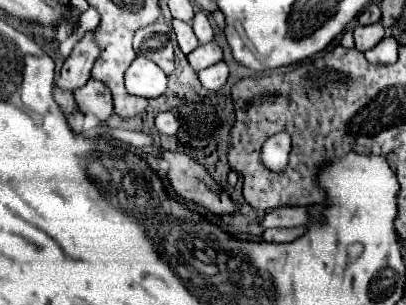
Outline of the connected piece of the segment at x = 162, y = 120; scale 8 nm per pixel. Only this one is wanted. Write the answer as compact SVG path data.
M159 113L155 117L155 127L163 135L177 135L179 131L179 121L175 119L173 113Z

